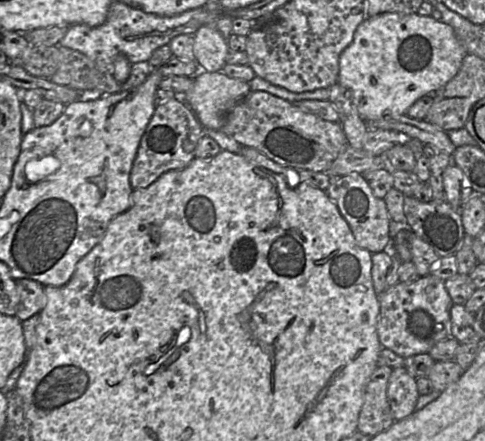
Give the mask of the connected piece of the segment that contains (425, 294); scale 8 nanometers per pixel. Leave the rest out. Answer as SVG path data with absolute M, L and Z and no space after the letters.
M429 274L412 283L397 283L378 295L377 333L380 344L402 358L428 353L439 341L451 337L450 310L454 305L445 281Z

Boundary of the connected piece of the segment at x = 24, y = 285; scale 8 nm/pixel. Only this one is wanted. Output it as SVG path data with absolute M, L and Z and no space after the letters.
M14 279L18 291L16 317L22 322L42 311L46 304L44 286L31 279Z

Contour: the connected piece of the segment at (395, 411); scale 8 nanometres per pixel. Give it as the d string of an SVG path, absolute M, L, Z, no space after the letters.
M406 368L393 369L388 381L387 398L395 421L401 421L415 412L419 396L416 379Z

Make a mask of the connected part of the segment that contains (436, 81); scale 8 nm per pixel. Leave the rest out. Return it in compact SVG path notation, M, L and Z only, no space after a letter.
M382 13L373 17L366 17L357 27L352 42L346 47L339 58L339 73L337 83L349 92L349 98L358 114L365 122L374 122L385 115L406 115L407 110L419 98L442 89L460 70L462 60L467 55L466 49L458 41L453 28L442 22L434 20L431 16L420 16L417 13Z

